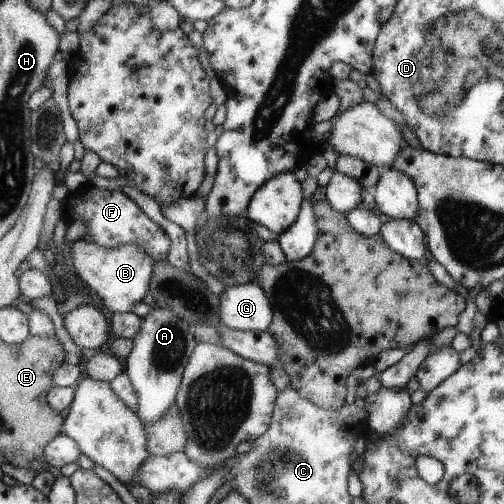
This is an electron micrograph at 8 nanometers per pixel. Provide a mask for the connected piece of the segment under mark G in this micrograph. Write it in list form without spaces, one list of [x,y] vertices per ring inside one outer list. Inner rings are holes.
[[[252,280],[225,287],[217,296],[221,326],[236,331],[265,331],[273,318],[269,298]]]

